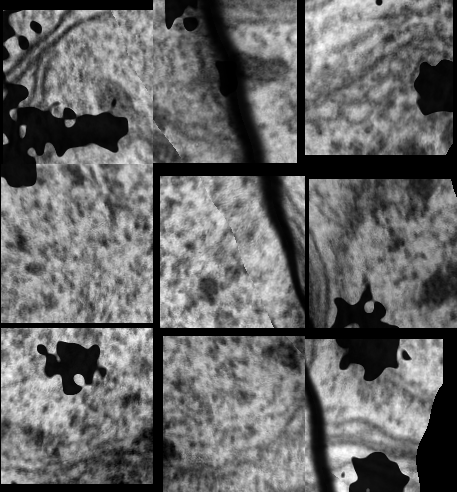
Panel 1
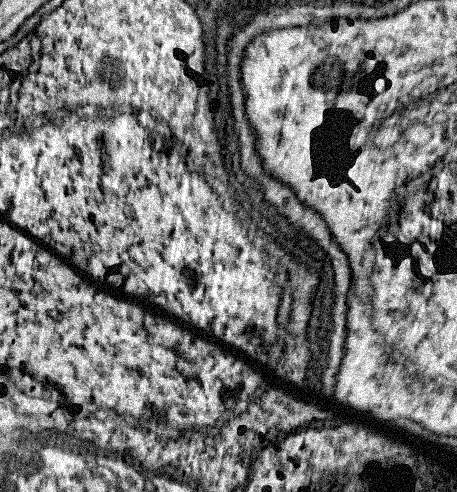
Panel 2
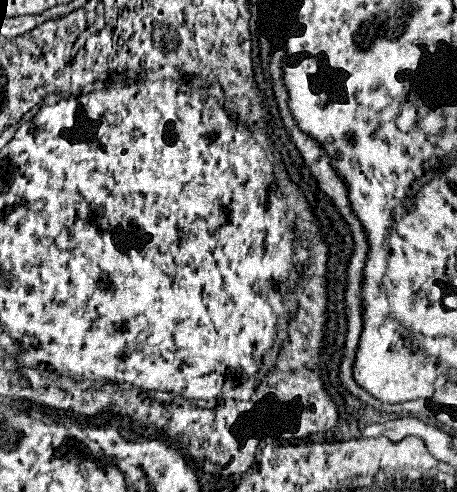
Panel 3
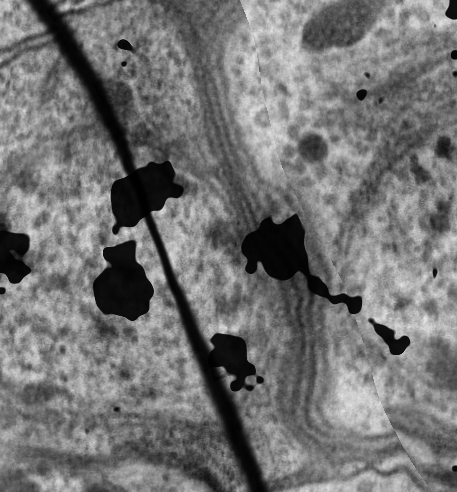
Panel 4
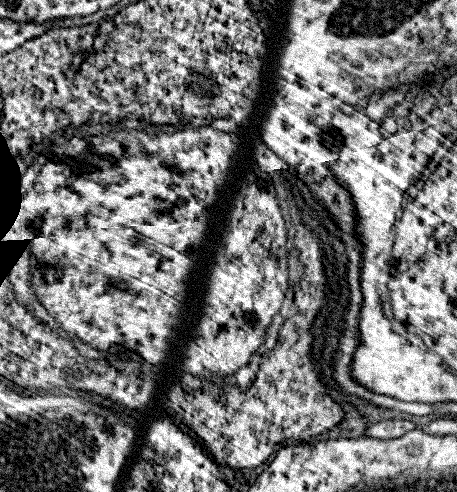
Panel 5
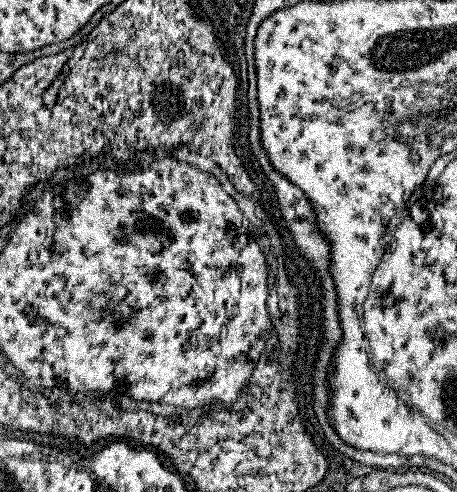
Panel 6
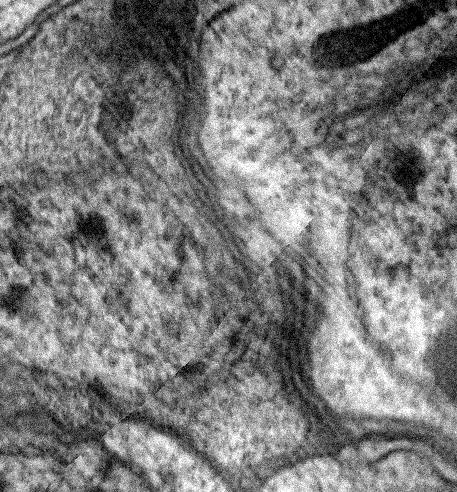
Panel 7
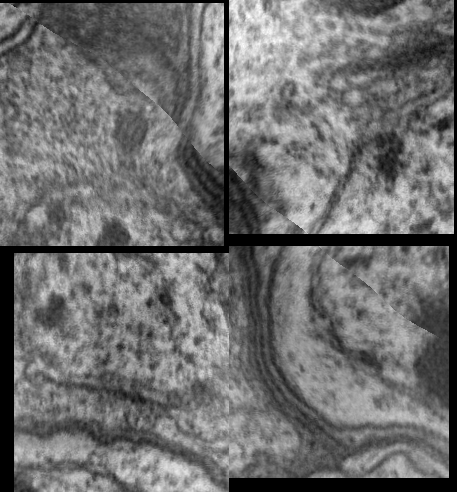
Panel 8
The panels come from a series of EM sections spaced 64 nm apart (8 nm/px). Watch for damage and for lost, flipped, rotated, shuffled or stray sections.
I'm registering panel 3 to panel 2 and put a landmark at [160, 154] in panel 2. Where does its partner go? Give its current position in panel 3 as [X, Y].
[204, 97]

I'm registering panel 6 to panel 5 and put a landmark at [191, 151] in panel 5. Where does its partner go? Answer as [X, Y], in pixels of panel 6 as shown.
[148, 174]

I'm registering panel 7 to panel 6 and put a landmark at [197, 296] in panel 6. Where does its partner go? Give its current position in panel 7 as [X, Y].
[140, 307]

